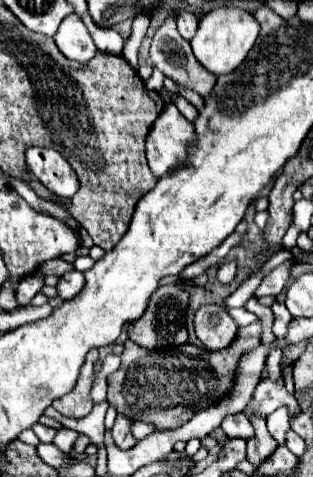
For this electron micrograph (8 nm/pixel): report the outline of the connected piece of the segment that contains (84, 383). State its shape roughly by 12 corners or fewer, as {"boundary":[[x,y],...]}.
{"boundary":[[93,349],[77,387],[53,401],[65,417],[85,417],[93,409],[91,387],[99,353]]}

